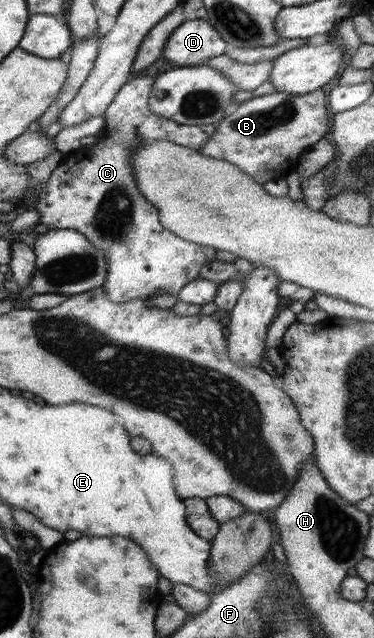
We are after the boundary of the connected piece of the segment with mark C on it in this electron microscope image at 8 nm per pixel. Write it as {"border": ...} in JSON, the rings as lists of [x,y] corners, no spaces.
{"border":[[[137,76],[131,80],[129,80],[115,96],[113,103],[107,108],[107,111],[104,113],[104,119],[106,120],[106,134],[103,135],[102,138],[98,138],[91,143],[91,151],[89,150],[75,150],[70,152],[68,155],[63,156],[63,161],[60,162],[57,168],[55,168],[45,184],[41,184],[37,179],[31,176],[31,183],[29,183],[29,187],[26,189],[24,196],[31,195],[32,191],[37,191],[35,195],[37,195],[37,205],[35,205],[34,209],[39,212],[40,215],[40,223],[45,223],[48,229],[57,230],[57,229],[73,229],[78,231],[81,235],[84,235],[87,238],[87,241],[93,246],[96,247],[99,251],[104,253],[107,262],[107,275],[104,279],[104,284],[102,288],[106,291],[108,295],[109,301],[113,303],[125,303],[127,301],[131,301],[132,299],[148,299],[148,297],[153,297],[158,295],[158,291],[162,289],[163,294],[167,295],[177,295],[181,288],[184,285],[187,285],[190,281],[197,279],[200,277],[200,269],[202,265],[209,259],[215,258],[216,250],[212,247],[205,247],[201,245],[197,245],[196,243],[191,243],[173,235],[172,231],[167,231],[160,222],[159,214],[157,208],[154,205],[147,201],[143,197],[143,194],[137,189],[137,184],[135,184],[135,176],[132,170],[132,165],[130,165],[130,155],[137,149],[140,148],[141,144],[145,142],[154,140],[154,139],[164,139],[177,145],[188,147],[192,150],[197,150],[200,148],[200,145],[206,140],[209,139],[210,135],[213,135],[213,132],[216,130],[216,125],[203,125],[200,126],[188,126],[181,125],[179,123],[175,123],[170,119],[165,119],[164,117],[158,117],[155,115],[148,106],[148,97],[150,91],[152,90],[154,84],[154,78],[151,76]]]}

